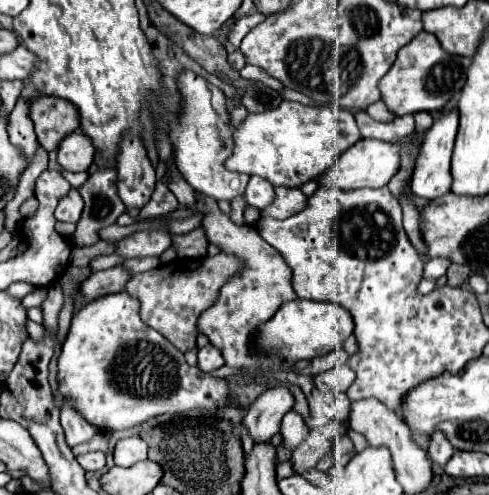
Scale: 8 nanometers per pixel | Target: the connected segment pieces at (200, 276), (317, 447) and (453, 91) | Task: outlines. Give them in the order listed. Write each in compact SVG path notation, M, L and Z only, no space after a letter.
M217 254L217 256L205 256L195 260L173 260L165 266L159 266L155 270L135 274L127 282L127 292L135 296L141 302L141 320L161 332L169 342L173 342L181 352L187 352L195 348L197 340L197 318L203 310L207 310L217 294L219 288L227 282L227 276L233 276L241 270L241 262L235 260L235 256Z
M315 428L309 432L309 436L293 450L293 456L291 456L291 464L293 464L293 470L295 474L303 474L311 468L315 468L317 460L327 452L327 448L331 446L331 434L329 436L321 436L317 434L315 436Z
M419 32L419 36L411 40L411 44L399 50L395 64L391 66L391 72L387 72L387 76L383 76L383 80L379 82L381 100L397 116L415 114L421 110L427 110L427 112L441 110L465 86L469 66L471 66L469 58L445 52L439 40L435 38L435 34Z

